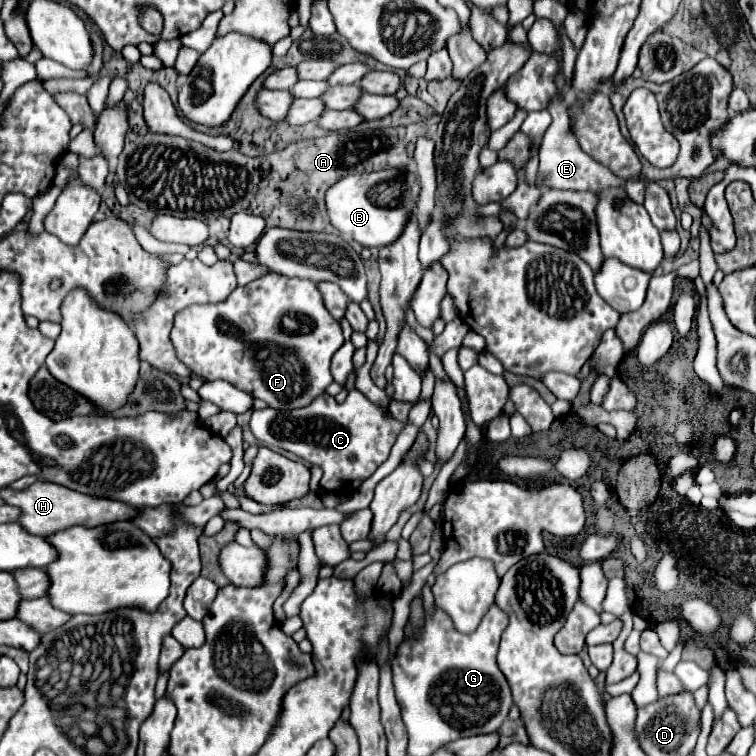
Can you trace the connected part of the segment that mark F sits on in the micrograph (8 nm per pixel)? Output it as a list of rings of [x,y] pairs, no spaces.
[[[266,274],[246,286],[238,286],[224,304],[192,306],[176,314],[172,328],[172,342],[178,358],[192,368],[192,374],[204,380],[226,380],[252,398],[264,400],[276,410],[294,410],[308,406],[330,384],[330,360],[342,346],[342,328],[328,316],[320,292],[312,280],[288,278],[280,274]]]

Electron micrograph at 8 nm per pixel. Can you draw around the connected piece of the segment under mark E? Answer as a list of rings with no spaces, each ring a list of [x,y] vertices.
[[[558,94],[552,98],[552,104],[548,106],[548,112],[552,116],[552,124],[546,130],[546,136],[542,138],[540,146],[540,176],[544,176],[546,190],[590,190],[590,192],[600,192],[604,188],[616,188],[616,186],[626,186],[626,180],[618,178],[612,174],[606,166],[594,162],[582,148],[578,146],[574,134],[570,132],[570,120],[568,120],[568,102],[560,100]]]

